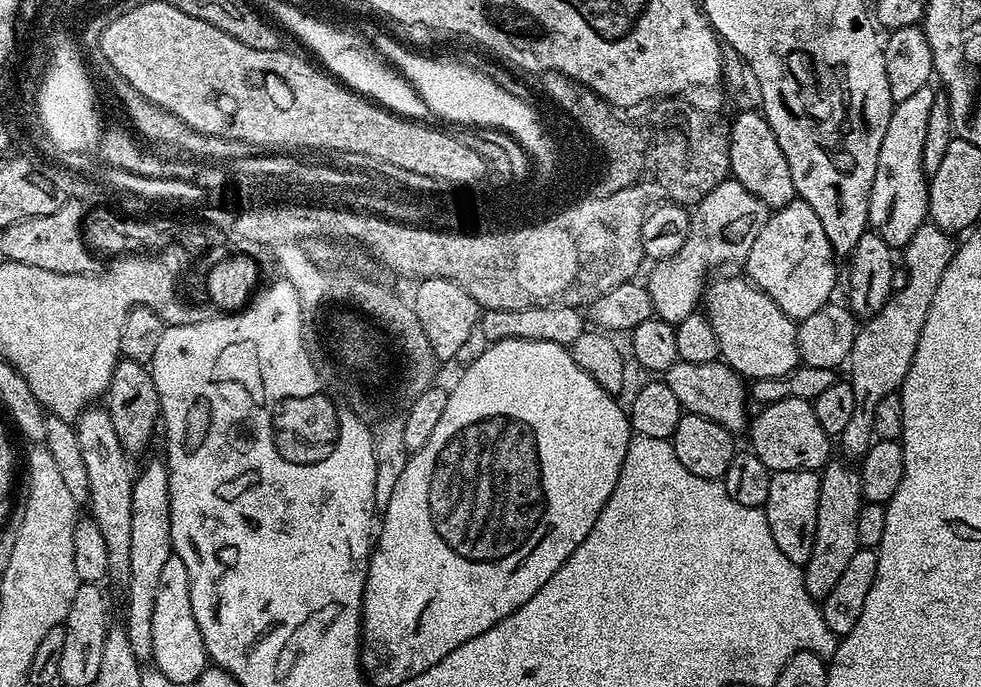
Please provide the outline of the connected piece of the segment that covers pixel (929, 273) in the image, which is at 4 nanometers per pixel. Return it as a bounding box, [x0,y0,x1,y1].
[838,222,954,461]

